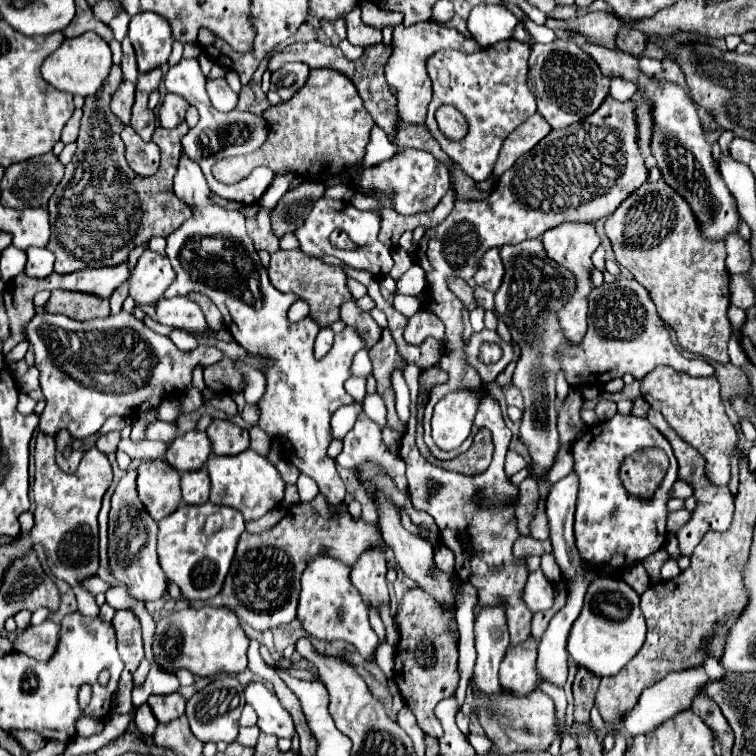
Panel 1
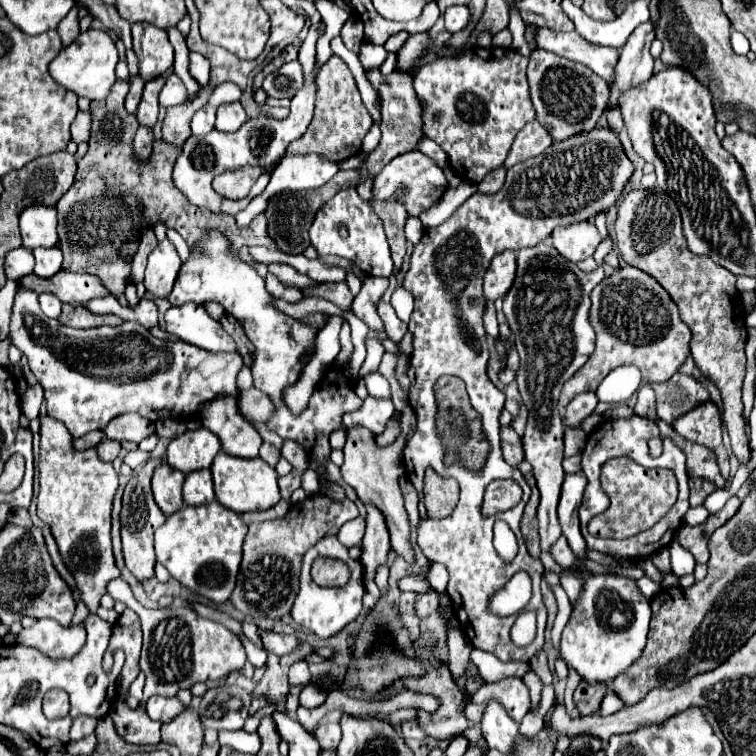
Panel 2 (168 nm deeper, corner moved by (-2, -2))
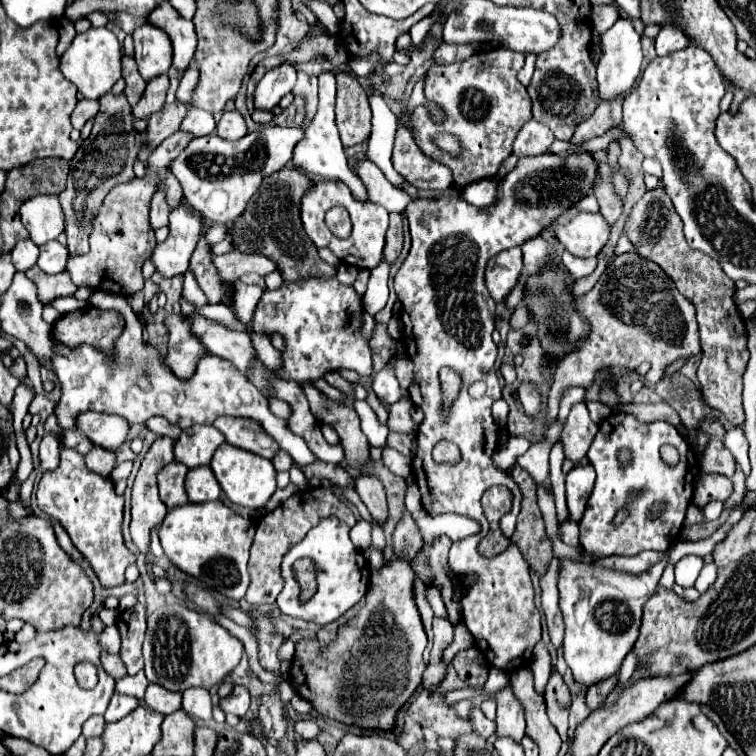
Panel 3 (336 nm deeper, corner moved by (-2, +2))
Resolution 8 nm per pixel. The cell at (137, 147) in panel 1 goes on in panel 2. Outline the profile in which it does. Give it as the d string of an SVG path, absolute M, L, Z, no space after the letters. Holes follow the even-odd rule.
M144 126L138 128L136 138L134 138L134 148L140 158L150 158L150 150L152 150L152 130L150 128L144 128Z

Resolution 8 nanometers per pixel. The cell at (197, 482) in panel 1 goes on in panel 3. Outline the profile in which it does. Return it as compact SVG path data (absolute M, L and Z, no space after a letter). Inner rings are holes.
M198 466L186 474L186 494L190 502L208 502L220 496L220 486L210 466Z

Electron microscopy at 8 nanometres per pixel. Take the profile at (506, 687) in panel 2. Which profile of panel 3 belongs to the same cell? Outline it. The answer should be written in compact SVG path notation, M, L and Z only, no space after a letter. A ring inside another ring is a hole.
M506 686L498 692L494 692L492 696L498 704L498 712L496 712L496 736L508 736L516 742L520 742L524 738L524 708L518 702L518 698L512 692L512 686Z

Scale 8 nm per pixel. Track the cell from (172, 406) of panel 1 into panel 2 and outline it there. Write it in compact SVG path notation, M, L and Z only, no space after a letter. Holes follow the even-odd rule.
M220 396L214 402L204 404L198 414L204 428L208 428L220 438L222 450L226 454L242 458L258 456L258 450L264 440L256 432L256 428L238 412L234 398Z

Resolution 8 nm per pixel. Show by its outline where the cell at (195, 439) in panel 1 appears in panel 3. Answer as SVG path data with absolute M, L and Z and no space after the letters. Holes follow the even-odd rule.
M192 426L182 430L178 436L174 444L174 458L188 468L210 464L220 444L224 444L224 434L220 434L214 426Z

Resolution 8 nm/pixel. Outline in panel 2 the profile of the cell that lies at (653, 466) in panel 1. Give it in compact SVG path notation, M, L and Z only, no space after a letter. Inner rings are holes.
M616 458L604 464L602 470L602 490L610 498L610 508L588 524L588 530L594 536L604 538L630 538L642 530L654 526L676 502L676 478L670 470L644 470L628 458Z

